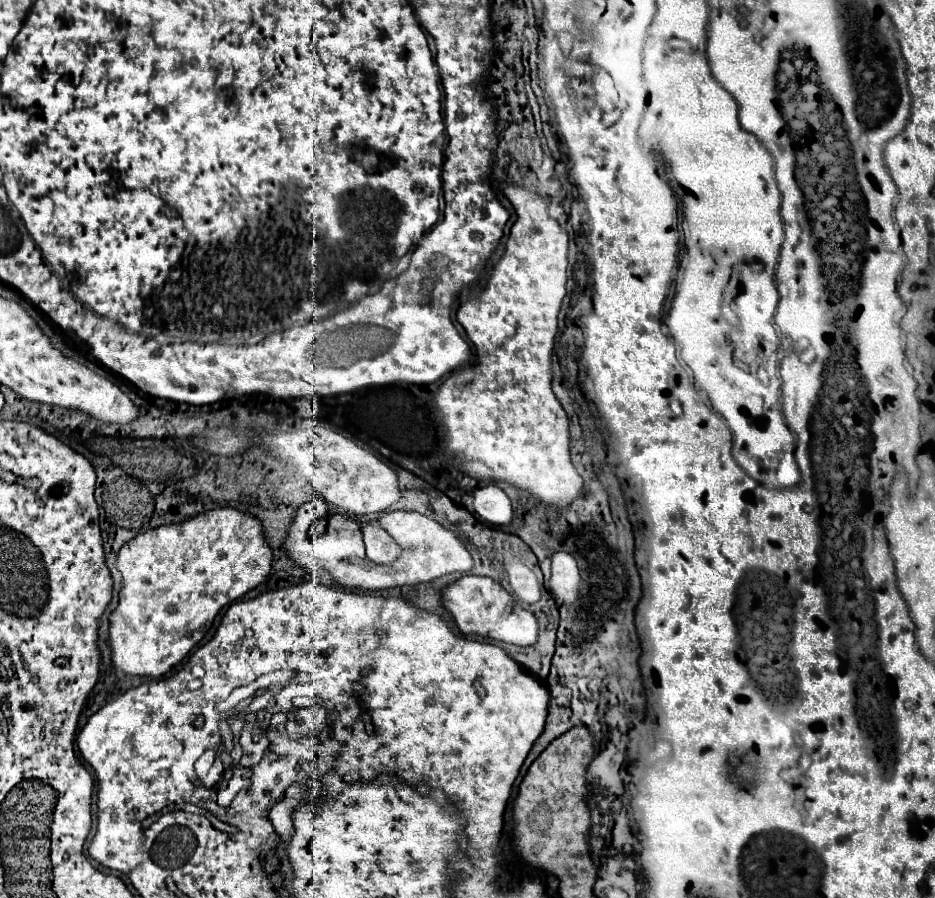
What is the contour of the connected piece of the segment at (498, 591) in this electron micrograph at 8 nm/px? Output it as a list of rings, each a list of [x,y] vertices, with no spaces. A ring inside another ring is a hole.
[[[462,576],[454,584],[442,590],[444,608],[454,616],[460,632],[478,634],[490,640],[502,640],[516,646],[532,646],[538,640],[538,620],[532,612],[524,610],[514,598],[492,578],[484,576]]]

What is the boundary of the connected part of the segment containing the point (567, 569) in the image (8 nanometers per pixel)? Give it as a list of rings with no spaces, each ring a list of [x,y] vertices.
[[[556,552],[552,556],[550,592],[558,604],[572,604],[578,598],[580,574],[576,560],[568,552]]]

